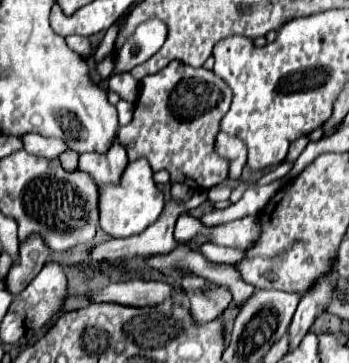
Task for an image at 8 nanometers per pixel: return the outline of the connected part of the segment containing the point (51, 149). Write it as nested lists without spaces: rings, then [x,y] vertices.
[[[25,134],[21,140],[23,140],[25,150],[29,154],[43,156],[43,158],[59,158],[63,152],[69,150],[65,142],[59,142],[59,138],[45,138],[45,136],[39,136],[39,134]]]

